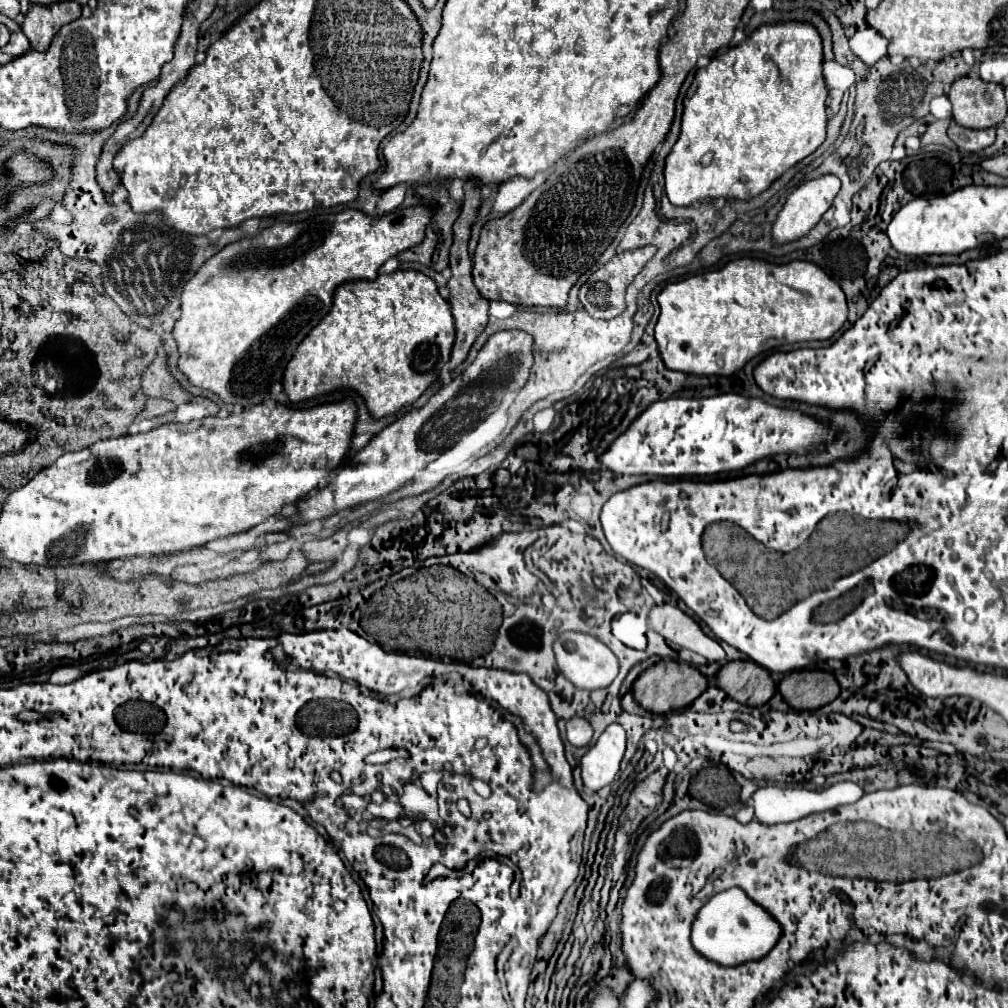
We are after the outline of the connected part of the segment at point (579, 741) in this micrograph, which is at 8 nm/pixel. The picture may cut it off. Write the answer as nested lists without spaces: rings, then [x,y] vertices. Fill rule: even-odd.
[[[570,718],[566,722],[566,738],[572,746],[588,746],[592,738],[592,726],[584,718]]]

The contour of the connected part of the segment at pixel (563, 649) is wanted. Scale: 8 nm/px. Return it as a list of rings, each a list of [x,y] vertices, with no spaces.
[[[580,632],[560,634],[558,640],[554,642],[554,654],[562,676],[566,676],[576,688],[582,690],[608,688],[618,674],[618,658],[612,654],[612,650],[606,644],[602,644],[598,638],[590,634],[580,634]]]

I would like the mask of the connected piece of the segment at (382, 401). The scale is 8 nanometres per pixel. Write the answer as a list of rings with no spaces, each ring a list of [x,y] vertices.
[[[396,270],[392,274],[380,274],[376,280],[344,282],[334,292],[334,304],[332,304],[328,316],[308,334],[308,338],[304,338],[304,342],[300,342],[292,362],[288,362],[288,366],[284,370],[284,382],[282,382],[284,384],[284,392],[288,394],[288,398],[292,402],[300,402],[300,400],[308,400],[308,398],[314,398],[314,396],[320,396],[320,394],[328,394],[328,392],[338,390],[338,388],[354,388],[360,396],[364,396],[366,406],[368,406],[372,416],[382,418],[382,416],[394,414],[404,404],[414,404],[424,394],[424,390],[436,380],[436,376],[440,374],[442,366],[450,360],[450,350],[452,350],[454,334],[456,334],[456,328],[454,328],[454,318],[452,318],[450,304],[438,294],[436,282],[430,276],[422,274],[422,272],[416,272],[416,270]]]

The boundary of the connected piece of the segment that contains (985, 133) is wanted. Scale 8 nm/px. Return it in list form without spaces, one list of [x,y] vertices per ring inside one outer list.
[[[956,122],[950,124],[950,138],[952,142],[966,152],[978,152],[986,146],[990,146],[996,138],[996,128],[986,128],[986,130],[972,130],[972,128],[962,128]]]

